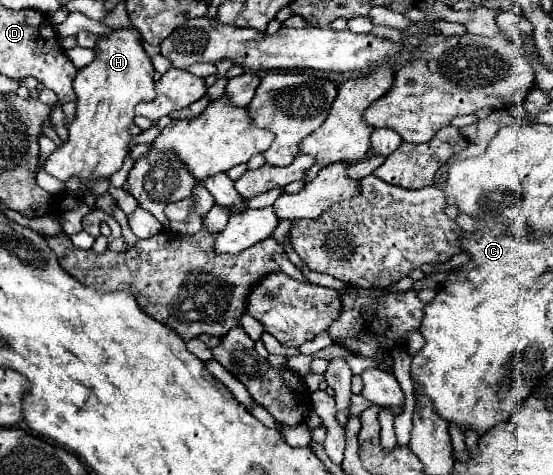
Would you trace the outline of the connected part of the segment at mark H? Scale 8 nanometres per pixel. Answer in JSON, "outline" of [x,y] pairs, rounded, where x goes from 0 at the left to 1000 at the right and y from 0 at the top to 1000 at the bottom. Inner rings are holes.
{"outline":[[[222,59],[222,63],[204,63],[193,76],[179,76],[175,93],[172,93],[172,126],[165,135],[157,135],[154,143],[146,143],[132,168],[132,189],[139,198],[139,248],[136,257],[125,265],[125,299],[114,303],[110,312],[103,312],[81,341],[78,358],[92,371],[99,371],[103,379],[118,383],[128,371],[143,371],[150,379],[150,387],[175,379],[179,371],[197,375],[204,362],[212,362],[226,337],[226,328],[233,324],[230,307],[237,299],[237,282],[233,282],[233,265],[241,261],[244,248],[244,223],[251,215],[266,215],[280,206],[280,173],[277,173],[277,156],[280,143],[273,135],[273,122],[262,114],[259,105],[259,80],[244,59]]]}

